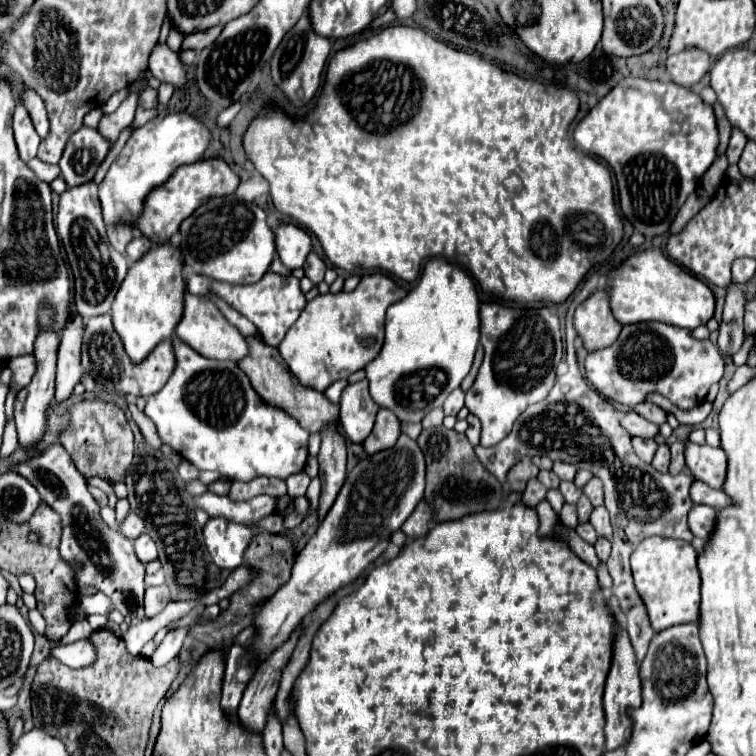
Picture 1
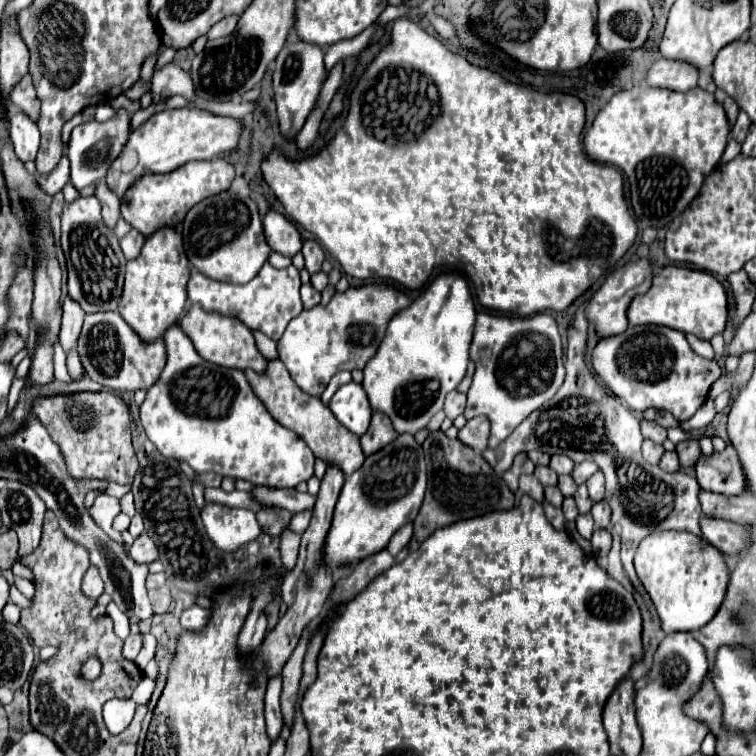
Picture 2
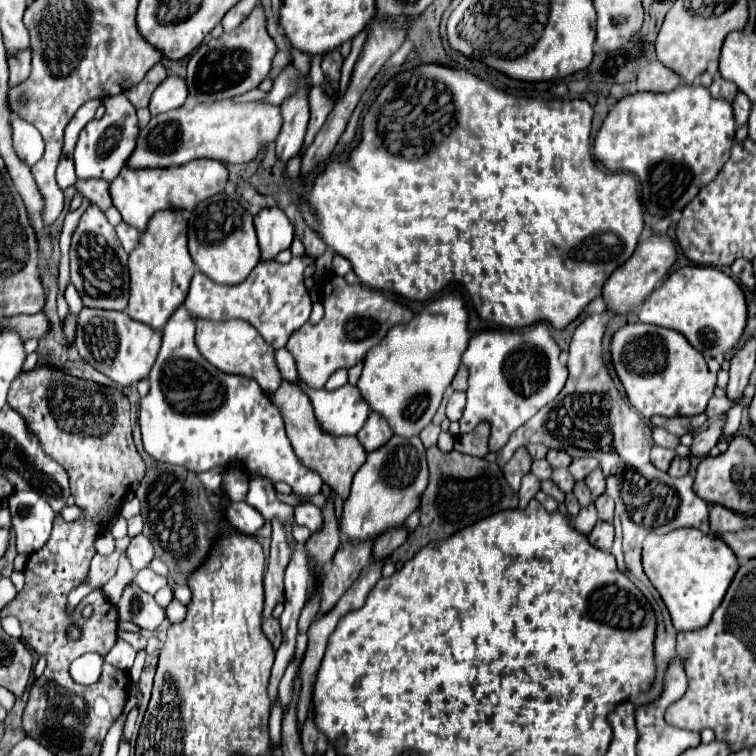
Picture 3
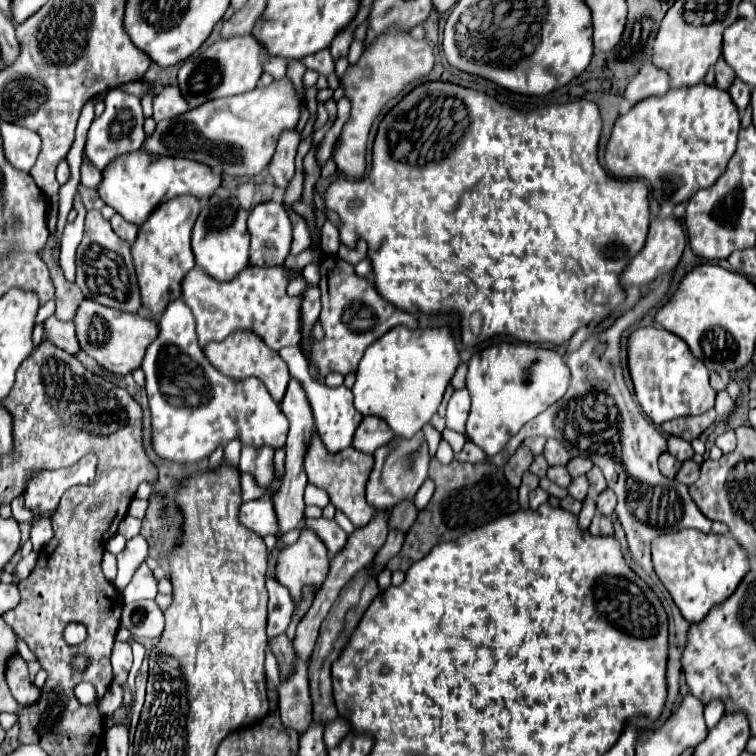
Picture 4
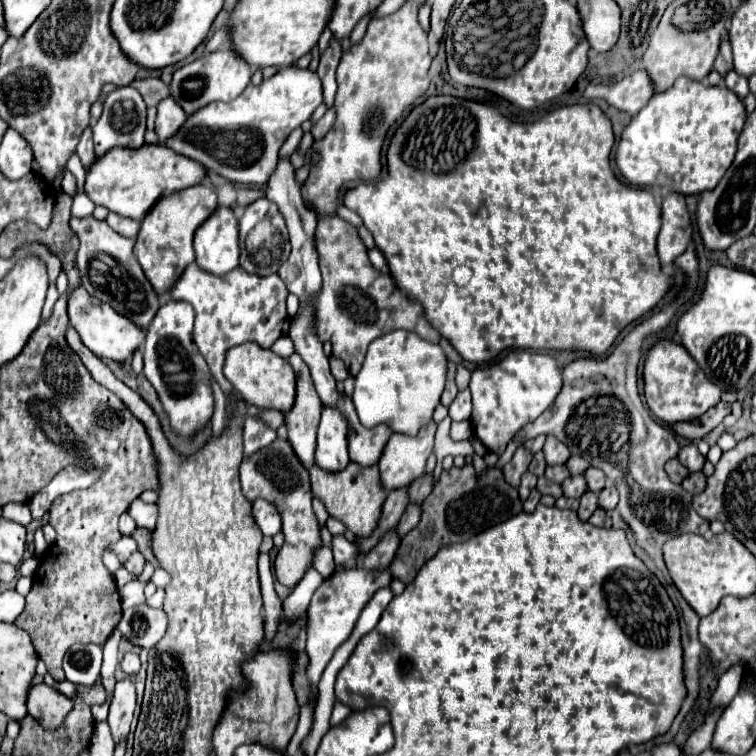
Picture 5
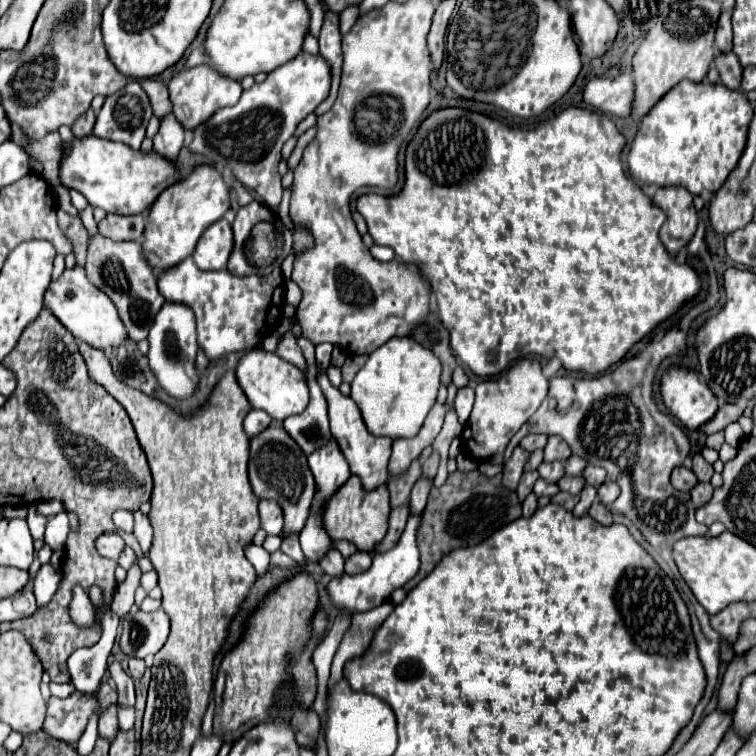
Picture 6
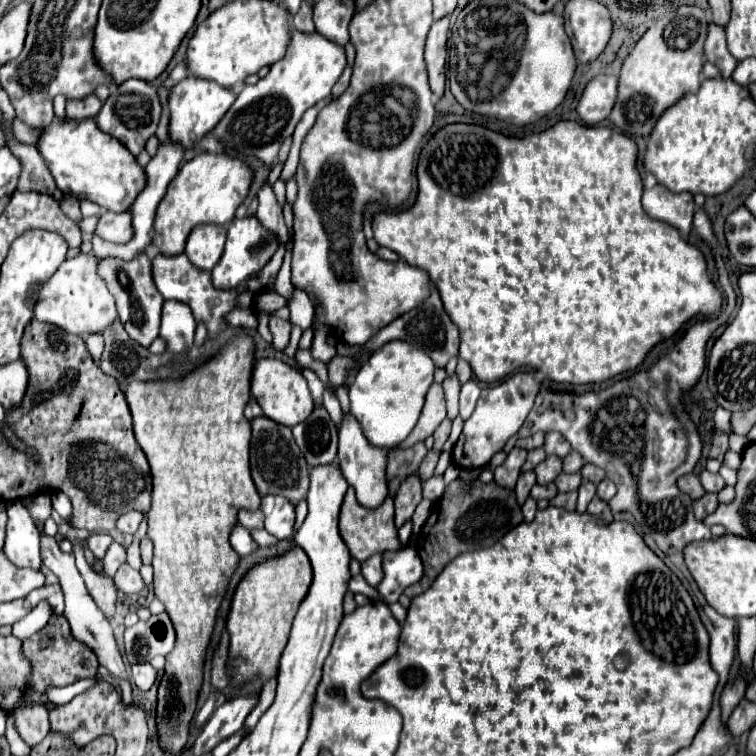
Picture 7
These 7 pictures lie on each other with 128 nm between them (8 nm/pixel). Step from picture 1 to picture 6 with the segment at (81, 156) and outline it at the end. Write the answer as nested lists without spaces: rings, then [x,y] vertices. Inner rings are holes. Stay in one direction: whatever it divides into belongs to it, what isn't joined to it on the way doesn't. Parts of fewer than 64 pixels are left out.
[[[132,80],[130,84],[126,84],[122,90],[106,96],[106,102],[96,118],[96,126],[94,126],[94,136],[98,138],[106,138],[106,140],[112,140],[112,142],[122,142],[134,150],[140,150],[140,144],[146,136],[146,126],[148,126],[148,120],[152,116],[152,108],[150,108],[150,102],[148,102],[148,96],[146,92],[140,88],[140,82],[138,80]]]

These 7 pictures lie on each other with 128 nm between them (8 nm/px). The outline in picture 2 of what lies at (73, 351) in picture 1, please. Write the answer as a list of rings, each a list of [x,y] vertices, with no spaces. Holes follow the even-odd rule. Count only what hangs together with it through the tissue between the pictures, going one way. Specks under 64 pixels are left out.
[[[70,298],[64,300],[62,304],[64,314],[62,314],[62,330],[60,330],[60,344],[64,352],[70,352],[78,344],[78,336],[82,330],[82,320],[84,320],[84,310]]]

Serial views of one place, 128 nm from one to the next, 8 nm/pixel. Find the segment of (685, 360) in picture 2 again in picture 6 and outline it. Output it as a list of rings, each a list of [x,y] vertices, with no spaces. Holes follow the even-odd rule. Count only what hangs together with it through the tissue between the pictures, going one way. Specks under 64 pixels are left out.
[[[676,364],[664,370],[660,378],[660,398],[668,412],[688,430],[706,424],[718,408],[718,398],[700,382],[698,372]]]

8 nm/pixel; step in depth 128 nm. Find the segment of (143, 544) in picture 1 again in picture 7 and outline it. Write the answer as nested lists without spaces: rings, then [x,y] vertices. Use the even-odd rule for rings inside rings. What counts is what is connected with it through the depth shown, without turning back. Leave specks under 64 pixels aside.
[[[92,534],[92,536],[88,538],[88,546],[90,546],[90,550],[94,552],[96,558],[104,558],[104,554],[106,554],[106,550],[108,550],[108,546],[110,546],[112,542],[114,542],[114,540],[112,540],[110,534]]]

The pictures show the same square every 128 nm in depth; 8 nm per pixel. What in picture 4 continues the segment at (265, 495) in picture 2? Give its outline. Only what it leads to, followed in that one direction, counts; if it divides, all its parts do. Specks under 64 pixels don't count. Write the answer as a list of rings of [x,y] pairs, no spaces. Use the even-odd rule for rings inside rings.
[[[306,518],[306,526],[312,532],[316,532],[316,536],[326,544],[330,556],[340,552],[340,546],[346,544],[348,534],[334,520],[328,520],[328,518]]]

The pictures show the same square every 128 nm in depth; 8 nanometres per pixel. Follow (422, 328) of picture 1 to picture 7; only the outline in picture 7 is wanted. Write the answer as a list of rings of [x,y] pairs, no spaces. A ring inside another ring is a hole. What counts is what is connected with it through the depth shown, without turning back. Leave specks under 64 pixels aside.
[[[392,340],[378,348],[358,370],[350,386],[350,412],[360,420],[364,436],[374,446],[392,448],[408,438],[422,414],[426,394],[434,384],[434,368],[426,352],[402,340]]]

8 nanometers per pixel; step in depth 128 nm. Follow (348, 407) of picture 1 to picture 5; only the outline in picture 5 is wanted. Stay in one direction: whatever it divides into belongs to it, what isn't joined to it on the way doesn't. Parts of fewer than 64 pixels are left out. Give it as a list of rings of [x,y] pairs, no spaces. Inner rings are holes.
[[[284,336],[284,338],[276,340],[276,344],[272,346],[272,352],[276,352],[276,354],[282,356],[282,358],[290,358],[290,356],[296,352],[296,348],[294,348],[292,340],[290,340],[288,336]],[[334,406],[322,408],[322,420],[318,426],[316,464],[324,470],[340,470],[348,464],[348,418]]]

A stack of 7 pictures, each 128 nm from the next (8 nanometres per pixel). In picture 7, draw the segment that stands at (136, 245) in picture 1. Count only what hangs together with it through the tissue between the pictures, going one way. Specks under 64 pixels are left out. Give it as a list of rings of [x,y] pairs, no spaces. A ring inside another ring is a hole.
[[[104,212],[96,226],[96,234],[112,244],[126,244],[128,240],[132,240],[132,214]]]

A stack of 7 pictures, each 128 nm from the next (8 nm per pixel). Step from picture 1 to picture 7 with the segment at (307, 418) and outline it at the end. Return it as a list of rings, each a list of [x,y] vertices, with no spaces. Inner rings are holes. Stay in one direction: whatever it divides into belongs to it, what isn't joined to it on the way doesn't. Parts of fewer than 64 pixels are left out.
[[[348,488],[342,508],[340,508],[340,536],[344,540],[344,544],[348,546],[352,558],[356,558],[358,562],[368,560],[372,554],[380,554],[386,550],[400,550],[400,542],[398,542],[398,530],[394,526],[394,502],[392,496],[388,496],[378,508],[364,508],[362,504],[358,504],[354,488]]]

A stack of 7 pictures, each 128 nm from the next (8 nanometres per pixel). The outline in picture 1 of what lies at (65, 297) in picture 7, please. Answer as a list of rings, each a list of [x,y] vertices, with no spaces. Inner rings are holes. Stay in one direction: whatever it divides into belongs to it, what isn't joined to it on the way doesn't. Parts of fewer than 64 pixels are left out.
[[[102,314],[96,318],[90,318],[84,330],[84,340],[82,340],[82,366],[86,374],[90,374],[98,384],[102,384],[108,390],[138,398],[138,396],[152,396],[154,392],[160,392],[160,388],[168,382],[172,376],[172,370],[176,368],[176,354],[172,340],[160,342],[150,354],[144,364],[132,364],[120,344],[120,338],[116,336],[110,314]]]

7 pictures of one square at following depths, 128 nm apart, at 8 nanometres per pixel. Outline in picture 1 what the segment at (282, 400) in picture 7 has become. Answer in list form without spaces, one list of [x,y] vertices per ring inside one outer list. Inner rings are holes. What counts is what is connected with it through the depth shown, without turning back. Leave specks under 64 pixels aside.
[[[186,292],[186,296],[184,296],[184,316],[182,316],[180,324],[176,326],[176,336],[184,344],[194,348],[198,354],[214,358],[214,360],[236,362],[242,356],[246,356],[246,338],[238,332],[238,328],[228,324],[228,320],[220,314],[220,310],[206,296],[196,296],[196,294]]]

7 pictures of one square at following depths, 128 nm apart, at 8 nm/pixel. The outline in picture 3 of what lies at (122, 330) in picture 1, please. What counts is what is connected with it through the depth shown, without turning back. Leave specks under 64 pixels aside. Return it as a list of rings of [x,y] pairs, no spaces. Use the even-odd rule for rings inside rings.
[[[156,212],[148,228],[142,232],[138,246],[130,252],[130,300],[124,310],[134,320],[162,330],[168,318],[184,304],[194,274],[194,262],[186,246],[186,222],[180,212]]]

